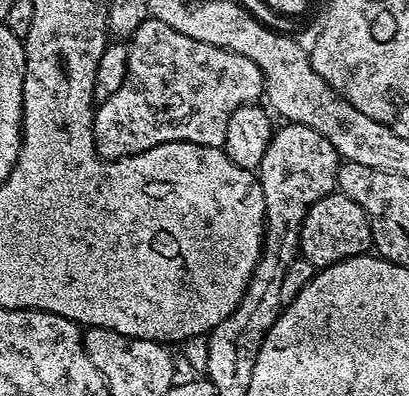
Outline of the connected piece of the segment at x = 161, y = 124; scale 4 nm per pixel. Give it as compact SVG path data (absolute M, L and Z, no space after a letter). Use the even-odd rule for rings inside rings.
M147 19L128 38L128 71L124 83L108 99L95 108L92 118L94 146L99 157L118 161L160 147L164 143L187 141L204 147L223 148L228 135L228 119L242 105L257 102L264 93L260 67L231 49L212 47L203 41L188 39L180 31L172 31L168 23Z

